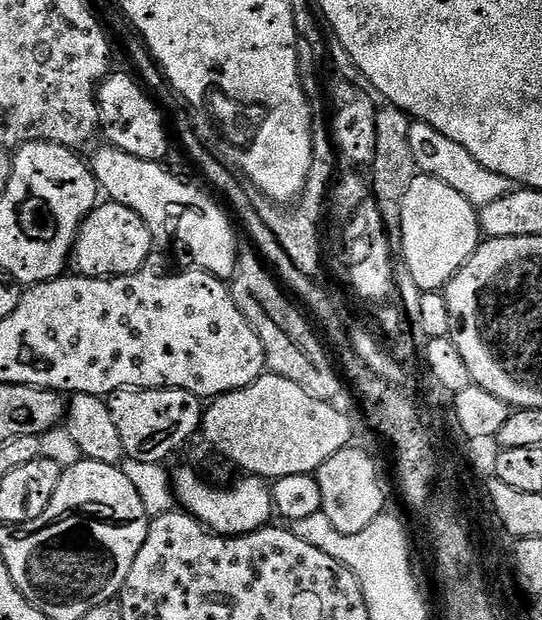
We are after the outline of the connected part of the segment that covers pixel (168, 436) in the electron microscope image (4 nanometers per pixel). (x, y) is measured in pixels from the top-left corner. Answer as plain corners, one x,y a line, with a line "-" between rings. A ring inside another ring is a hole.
125,387
107,396
107,401
122,436
125,456
143,463
168,461
195,431
201,430
205,413
200,396
177,387

